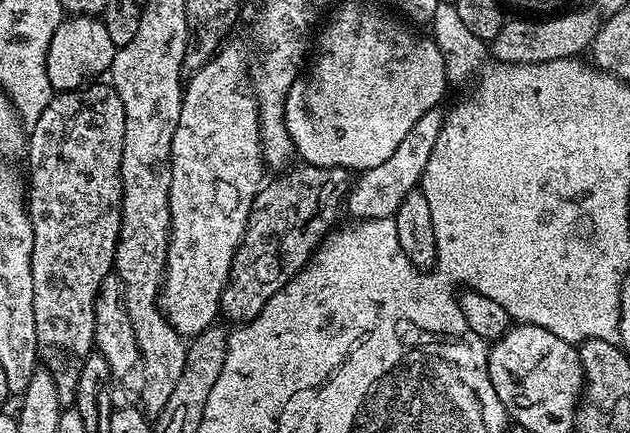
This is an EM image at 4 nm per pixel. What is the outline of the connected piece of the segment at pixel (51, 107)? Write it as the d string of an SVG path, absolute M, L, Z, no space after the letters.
M89 84L80 87L79 90L62 90L59 91L50 100L50 104L46 104L46 112L42 112L42 116L38 116L38 120L30 128L30 133L26 138L26 155L28 154L28 178L26 174L26 209L28 211L28 219L32 225L32 279L34 280L34 324L36 325L36 347L40 353L38 359L39 365L43 369L50 372L50 376L54 376L54 388L58 388L58 400L61 407L68 408L75 403L76 389L78 388L78 376L82 376L82 364L86 364L86 360L94 352L96 345L96 325L94 324L94 312L96 311L96 293L100 290L102 280L107 274L113 273L114 263L116 260L116 242L120 239L120 201L122 200L122 176L120 169L122 168L122 140L126 136L126 112L122 100L118 96L118 92L111 84L104 84L104 86L96 86L100 84Z

